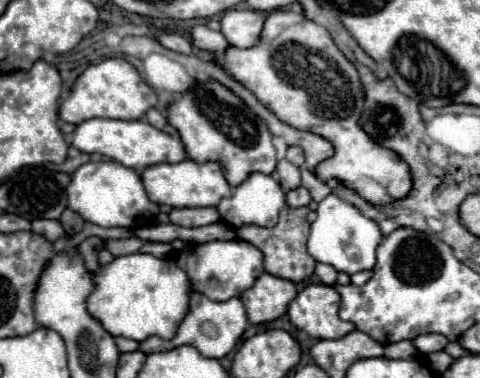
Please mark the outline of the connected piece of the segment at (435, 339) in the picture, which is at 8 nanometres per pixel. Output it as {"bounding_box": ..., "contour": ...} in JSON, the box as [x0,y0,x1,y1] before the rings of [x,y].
{"bounding_box":[412,333,448,355],"contour":[[[428,333],[428,335],[418,335],[412,343],[422,355],[428,355],[434,351],[442,351],[448,345],[448,339],[438,333]]]}

